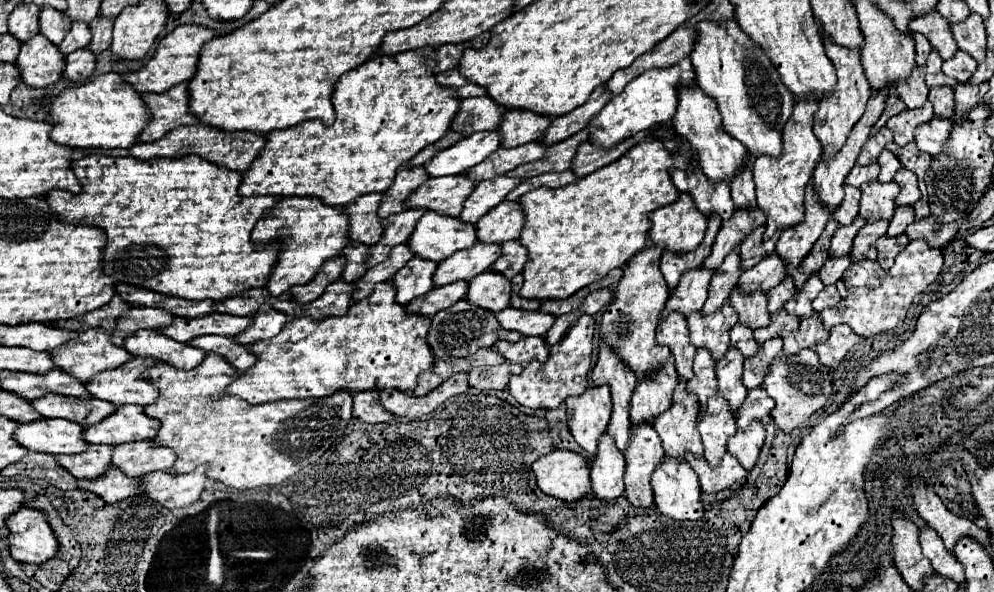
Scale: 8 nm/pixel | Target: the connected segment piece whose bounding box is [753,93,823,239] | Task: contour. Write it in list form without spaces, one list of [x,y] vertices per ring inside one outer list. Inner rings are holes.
[[[811,93],[805,99],[795,101],[793,113],[783,127],[783,153],[779,157],[761,155],[755,161],[753,177],[757,187],[757,205],[767,215],[765,239],[769,239],[777,229],[787,229],[791,225],[797,225],[805,213],[803,205],[805,187],[823,153],[819,139],[813,135],[813,115],[817,111],[817,105],[819,105],[817,97],[813,97]]]

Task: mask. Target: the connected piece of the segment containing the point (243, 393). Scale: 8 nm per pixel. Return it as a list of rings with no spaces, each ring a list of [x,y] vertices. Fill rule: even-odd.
[[[389,281],[377,283],[367,299],[353,303],[341,317],[319,323],[297,317],[287,321],[279,335],[249,345],[257,363],[231,381],[225,393],[261,405],[277,399],[329,397],[337,391],[413,391],[417,375],[433,367],[433,353],[425,345],[427,331],[429,317],[407,315],[395,301],[395,287]]]

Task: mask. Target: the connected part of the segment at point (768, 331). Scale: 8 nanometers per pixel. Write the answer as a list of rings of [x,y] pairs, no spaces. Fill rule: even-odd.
[[[779,309],[771,315],[771,323],[767,327],[755,329],[755,339],[759,345],[763,345],[769,337],[775,337],[783,331],[797,331],[799,329],[799,317],[789,315],[785,309]]]

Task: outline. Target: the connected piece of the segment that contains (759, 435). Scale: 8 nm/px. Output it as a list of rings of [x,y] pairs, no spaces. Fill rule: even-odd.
[[[753,421],[749,427],[737,429],[737,433],[727,441],[727,449],[749,471],[755,467],[763,441],[765,441],[765,425],[759,421]]]

